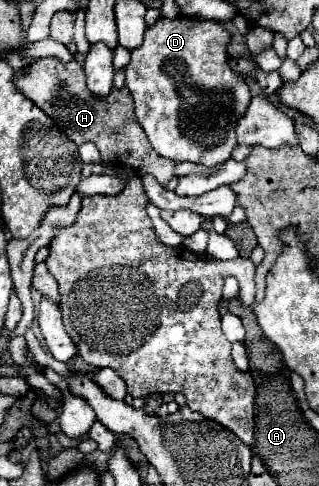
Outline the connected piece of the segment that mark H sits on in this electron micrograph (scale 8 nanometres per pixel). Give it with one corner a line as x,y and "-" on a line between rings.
54,57
36,59
32,63
30,75
16,79
16,87
40,109
44,109
50,115
50,119
56,123
56,127
60,127
76,145
82,145
84,141
92,141
98,147
104,161
130,167
136,175
150,173
162,186
173,178
176,163
152,151
148,137
144,135
144,129
134,117
132,95
126,87
120,89
114,87
108,97
96,99
96,95
92,95
84,83
82,65
78,61
62,63

